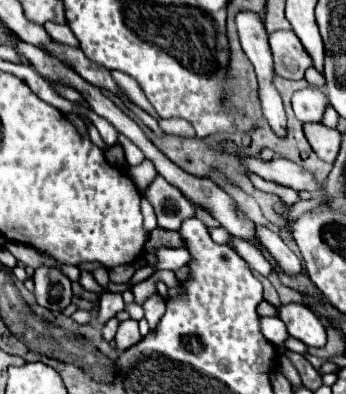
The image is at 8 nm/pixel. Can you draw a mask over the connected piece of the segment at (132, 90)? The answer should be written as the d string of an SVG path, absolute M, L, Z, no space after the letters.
M110 71L110 75L112 75L112 79L116 81L116 85L118 85L126 95L128 95L128 99L132 99L132 103L136 103L136 105L138 105L138 107L142 107L146 113L150 113L152 117L156 117L156 119L158 119L156 111L152 109L152 105L148 103L148 99L144 97L144 93L140 91L138 83L136 83L132 77L128 77L128 75L120 73L120 71Z

